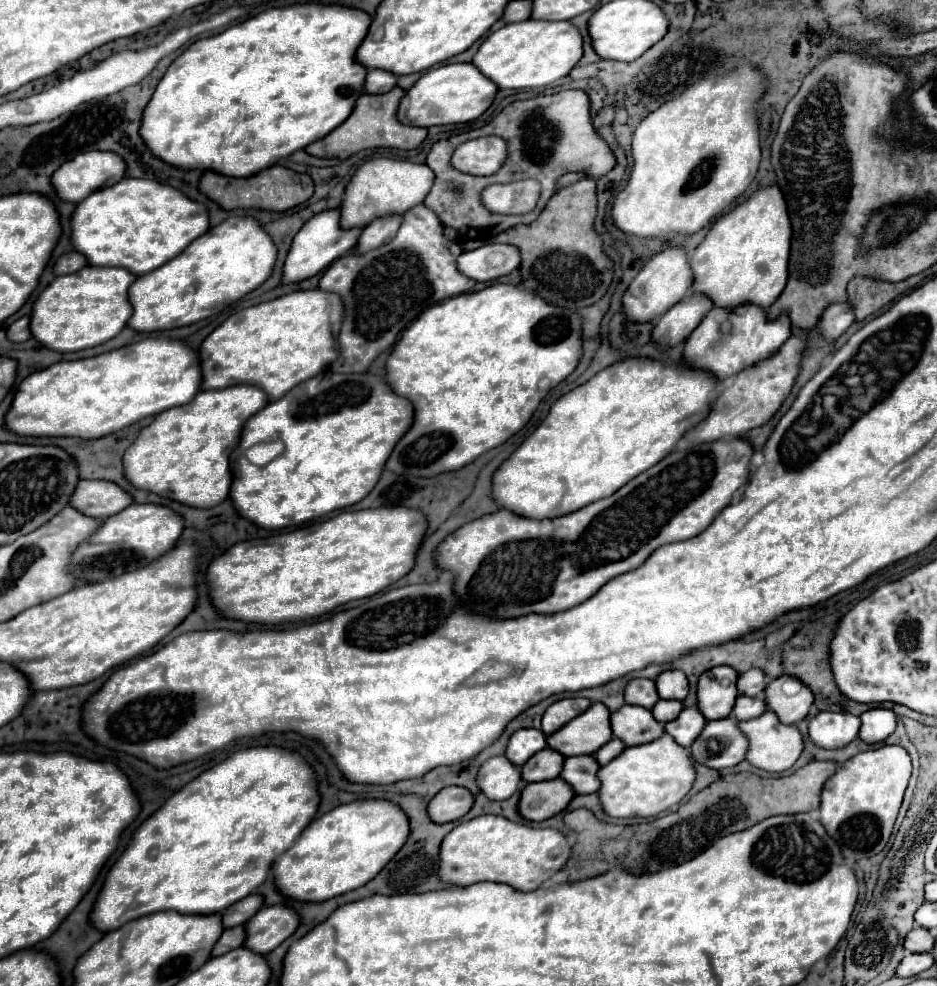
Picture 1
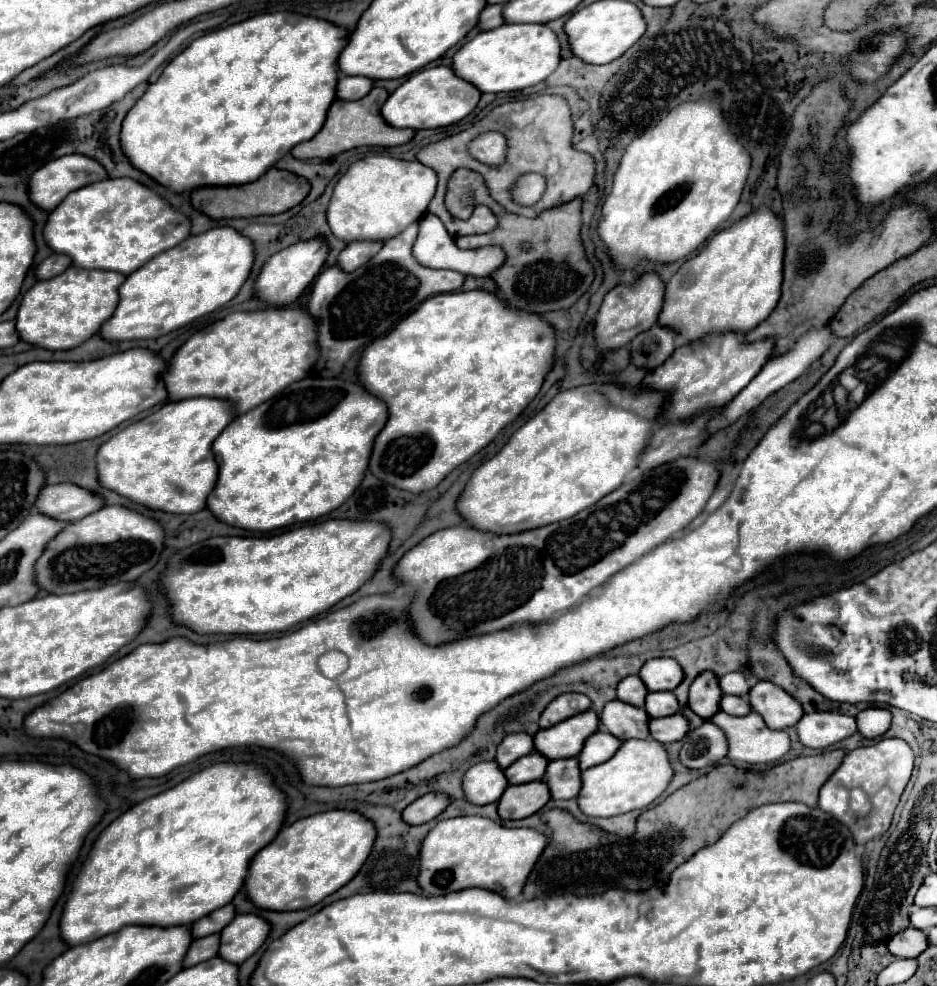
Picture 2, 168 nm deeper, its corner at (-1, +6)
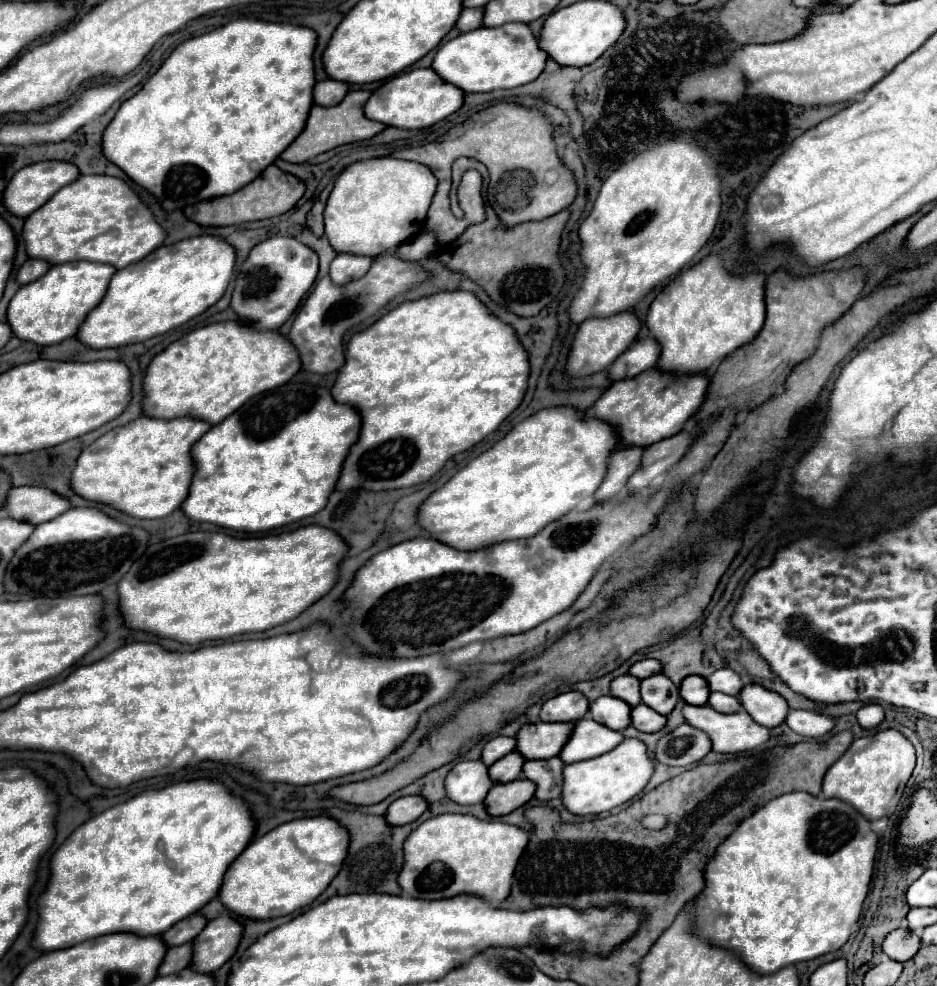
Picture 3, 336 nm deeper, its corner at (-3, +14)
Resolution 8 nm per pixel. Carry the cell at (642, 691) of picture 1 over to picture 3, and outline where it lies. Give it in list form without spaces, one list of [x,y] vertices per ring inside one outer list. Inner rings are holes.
[[[624,674],[624,676],[618,676],[612,680],[612,696],[628,702],[630,706],[638,706],[642,700],[640,700],[640,680],[630,676],[630,674]]]

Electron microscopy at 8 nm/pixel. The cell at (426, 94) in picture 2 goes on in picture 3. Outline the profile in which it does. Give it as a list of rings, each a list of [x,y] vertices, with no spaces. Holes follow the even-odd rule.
[[[418,68],[398,74],[388,82],[384,82],[366,102],[364,112],[372,120],[388,126],[426,128],[454,114],[456,110],[462,108],[462,104],[464,104],[464,94],[460,92],[460,88],[452,88],[452,84],[444,84],[444,80],[440,80],[440,76],[432,72],[432,68]]]

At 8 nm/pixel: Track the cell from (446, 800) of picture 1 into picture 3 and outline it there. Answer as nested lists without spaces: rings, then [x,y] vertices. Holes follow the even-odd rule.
[[[420,794],[404,796],[390,804],[390,808],[386,812],[386,820],[388,820],[388,824],[402,826],[402,824],[418,820],[426,812],[426,808],[428,808],[428,800],[424,796],[420,796]]]

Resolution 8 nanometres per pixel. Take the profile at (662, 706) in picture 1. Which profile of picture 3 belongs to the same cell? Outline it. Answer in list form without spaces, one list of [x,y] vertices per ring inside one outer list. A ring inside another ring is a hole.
[[[656,674],[642,680],[642,702],[668,716],[678,702],[678,688],[664,676]]]

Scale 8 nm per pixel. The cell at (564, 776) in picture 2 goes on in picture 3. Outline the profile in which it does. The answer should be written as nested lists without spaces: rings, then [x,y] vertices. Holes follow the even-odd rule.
[[[554,756],[548,760],[528,760],[524,762],[524,778],[536,782],[536,798],[538,800],[552,800],[562,796],[562,772],[564,762]]]

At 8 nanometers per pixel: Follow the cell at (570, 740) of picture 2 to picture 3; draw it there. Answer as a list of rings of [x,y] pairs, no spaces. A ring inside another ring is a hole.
[[[536,722],[536,724],[524,724],[520,732],[516,734],[518,750],[528,760],[544,760],[558,756],[562,752],[562,746],[572,736],[574,724],[548,724],[548,722]]]

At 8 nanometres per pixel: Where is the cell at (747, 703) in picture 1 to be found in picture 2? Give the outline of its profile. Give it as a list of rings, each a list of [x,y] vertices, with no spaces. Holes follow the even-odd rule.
[[[722,696],[720,698],[720,708],[722,708],[722,712],[732,714],[732,716],[746,716],[752,710],[748,700],[738,698],[738,696]]]

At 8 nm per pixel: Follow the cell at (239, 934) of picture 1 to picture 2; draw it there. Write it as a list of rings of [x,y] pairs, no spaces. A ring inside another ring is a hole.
[[[210,934],[210,936],[194,940],[190,944],[186,956],[184,956],[182,968],[190,968],[194,964],[200,964],[200,962],[206,962],[206,960],[214,958],[218,954],[218,940],[220,940],[218,934]]]

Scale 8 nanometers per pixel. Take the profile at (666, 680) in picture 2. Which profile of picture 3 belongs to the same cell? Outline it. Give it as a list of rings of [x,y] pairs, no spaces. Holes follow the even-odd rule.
[[[644,658],[630,668],[630,674],[640,678],[640,680],[644,680],[648,676],[654,676],[654,674],[662,674],[662,672],[664,672],[664,666],[660,666],[658,660],[654,660],[654,658]]]

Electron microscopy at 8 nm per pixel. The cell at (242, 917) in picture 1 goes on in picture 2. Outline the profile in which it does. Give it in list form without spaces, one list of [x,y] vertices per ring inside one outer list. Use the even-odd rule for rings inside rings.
[[[228,904],[216,912],[212,912],[210,916],[204,916],[202,920],[196,920],[192,926],[190,926],[190,934],[192,938],[200,938],[200,936],[208,936],[208,934],[216,934],[220,932],[230,920],[234,918],[234,906]]]

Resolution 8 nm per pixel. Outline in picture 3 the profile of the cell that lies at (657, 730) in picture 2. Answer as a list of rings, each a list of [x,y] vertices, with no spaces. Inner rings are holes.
[[[638,704],[632,708],[632,726],[640,732],[658,732],[666,726],[666,718],[656,710],[650,710],[646,704]]]

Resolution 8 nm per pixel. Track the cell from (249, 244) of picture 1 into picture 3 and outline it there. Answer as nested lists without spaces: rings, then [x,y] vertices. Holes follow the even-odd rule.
[[[218,236],[184,238],[176,244],[160,246],[140,262],[130,264],[114,274],[104,300],[98,304],[98,308],[94,308],[92,314],[88,314],[88,318],[84,320],[84,328],[80,328],[78,332],[78,338],[92,348],[116,348],[124,344],[144,342],[176,326],[182,326],[190,318],[208,310],[224,296],[234,266],[236,266],[236,248]]]

